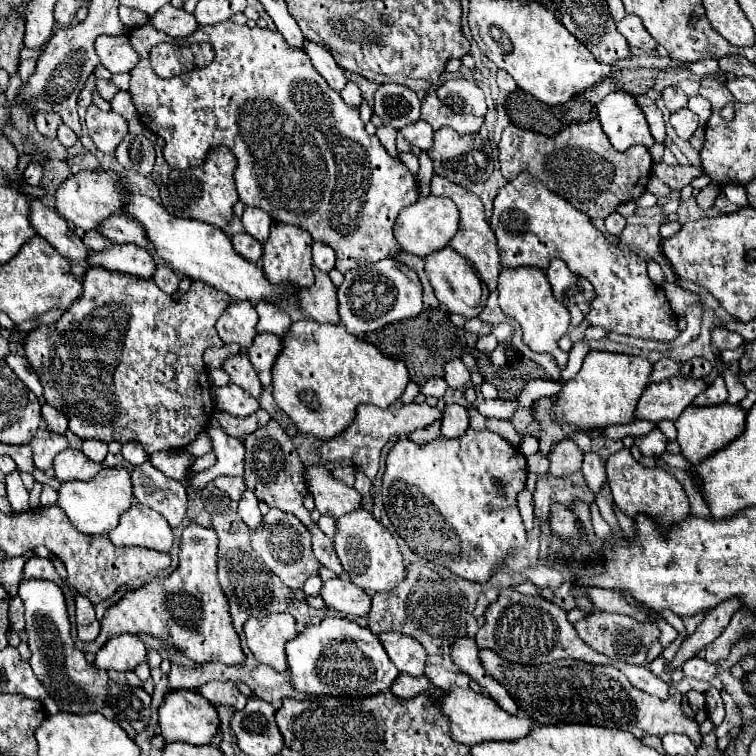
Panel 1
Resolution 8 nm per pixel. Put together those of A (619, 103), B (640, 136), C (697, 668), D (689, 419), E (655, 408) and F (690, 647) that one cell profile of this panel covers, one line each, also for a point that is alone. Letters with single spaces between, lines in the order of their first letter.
A B
C
D
E
F

